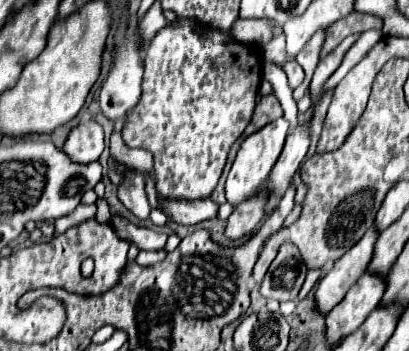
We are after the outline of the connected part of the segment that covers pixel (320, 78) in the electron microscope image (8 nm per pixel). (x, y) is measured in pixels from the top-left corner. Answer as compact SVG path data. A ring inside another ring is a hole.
M353 35L353 37L347 37L345 41L341 41L341 45L337 45L327 57L323 57L321 61L319 61L319 65L317 65L317 69L315 69L315 73L313 73L313 79L311 79L311 85L309 85L309 91L311 91L311 95L313 95L313 103L317 103L319 99L321 99L321 85L325 83L325 79L339 67L339 63L341 63L341 59L343 59L343 55L347 53L347 49L355 43L355 39L357 39L359 35Z

